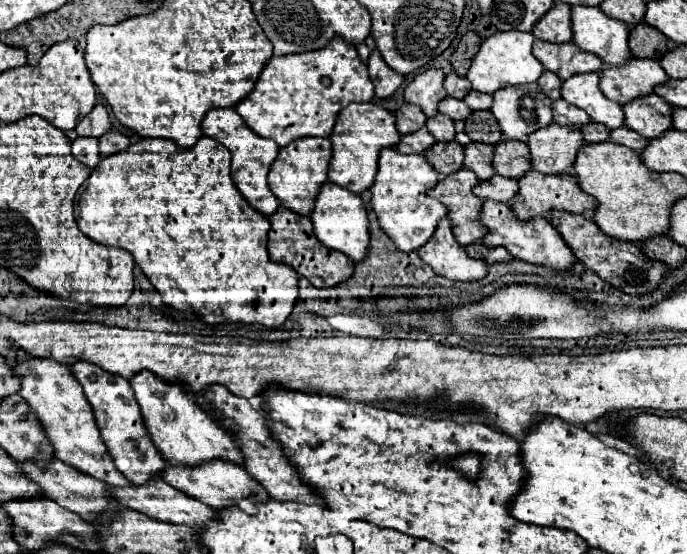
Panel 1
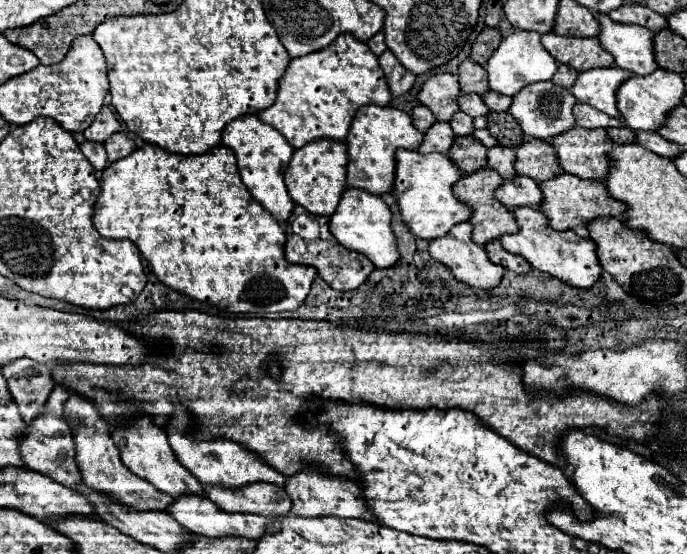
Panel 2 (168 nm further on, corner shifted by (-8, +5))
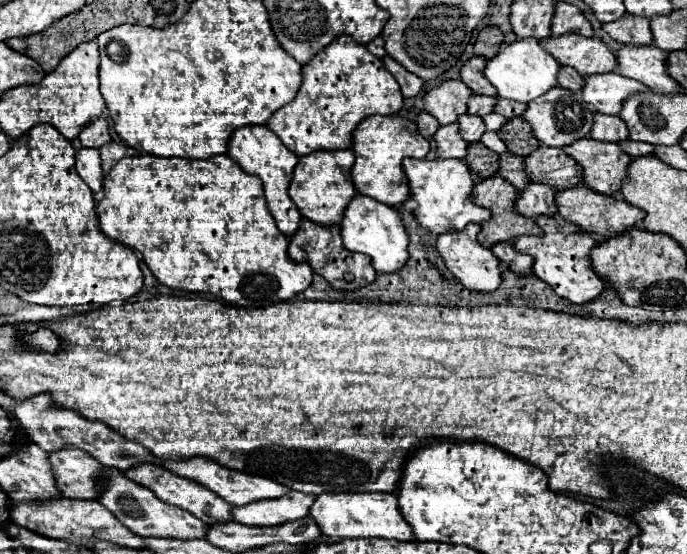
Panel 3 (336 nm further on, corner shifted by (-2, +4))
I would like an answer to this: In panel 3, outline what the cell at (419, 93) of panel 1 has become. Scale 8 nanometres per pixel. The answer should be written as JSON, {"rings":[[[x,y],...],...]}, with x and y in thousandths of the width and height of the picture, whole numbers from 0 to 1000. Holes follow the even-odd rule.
{"rings":[[[646,144],[617,170],[617,199],[640,224],[664,220],[678,202],[678,184],[687,162],[672,144]]]}

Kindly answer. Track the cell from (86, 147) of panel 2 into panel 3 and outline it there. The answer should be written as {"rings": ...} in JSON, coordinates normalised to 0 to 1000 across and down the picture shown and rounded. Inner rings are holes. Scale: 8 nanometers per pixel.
{"rings":[[[116,267],[111,274],[111,307],[119,318],[119,325],[137,347],[143,347],[148,339],[151,310],[146,303],[146,278],[143,278],[143,271],[137,271],[137,267]]]}

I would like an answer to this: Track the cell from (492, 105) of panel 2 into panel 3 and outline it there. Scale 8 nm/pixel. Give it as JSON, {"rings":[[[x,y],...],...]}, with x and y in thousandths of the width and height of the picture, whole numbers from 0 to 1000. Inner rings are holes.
{"rings":[[[725,177],[722,195],[719,195],[719,202],[731,206],[734,213],[757,209],[763,199],[766,199],[766,188],[760,188],[760,184],[748,184],[748,181],[731,181],[731,177]]]}

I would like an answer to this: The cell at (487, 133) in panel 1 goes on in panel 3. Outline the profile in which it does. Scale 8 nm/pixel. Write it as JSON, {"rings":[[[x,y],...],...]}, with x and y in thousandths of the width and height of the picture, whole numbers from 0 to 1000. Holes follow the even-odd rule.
{"rings":[[[748,213],[739,217],[728,235],[725,235],[728,253],[737,260],[742,278],[754,278],[754,282],[769,282],[771,274],[777,274],[777,267],[783,264],[783,253],[774,245],[771,238],[771,224],[763,213]]]}

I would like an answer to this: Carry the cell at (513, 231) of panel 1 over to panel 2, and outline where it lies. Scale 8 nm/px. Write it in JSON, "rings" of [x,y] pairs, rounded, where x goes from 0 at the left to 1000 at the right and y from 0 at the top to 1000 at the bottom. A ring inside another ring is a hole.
{"rings":[[[754,374],[745,384],[751,392],[757,417],[751,424],[734,424],[728,431],[737,453],[763,464],[777,486],[792,489],[838,522],[859,522],[873,504],[876,482],[865,457],[865,435],[850,431],[836,417],[806,417],[798,406],[798,395],[792,395],[792,384],[786,377]]]}

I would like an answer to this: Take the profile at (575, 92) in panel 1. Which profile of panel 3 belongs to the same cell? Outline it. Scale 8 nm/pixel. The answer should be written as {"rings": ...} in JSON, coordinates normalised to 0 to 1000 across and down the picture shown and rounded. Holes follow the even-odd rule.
{"rings":[[[897,130],[853,137],[844,162],[847,177],[862,188],[873,206],[900,206],[902,188],[926,166],[943,166],[943,159]]]}

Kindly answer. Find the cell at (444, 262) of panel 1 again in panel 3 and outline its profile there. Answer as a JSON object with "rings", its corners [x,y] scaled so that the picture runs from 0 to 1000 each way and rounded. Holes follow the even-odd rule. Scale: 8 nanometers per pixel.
{"rings":[[[681,404],[672,419],[655,419],[655,422],[640,422],[635,433],[638,458],[643,462],[649,484],[667,502],[667,509],[681,520],[681,523],[696,523],[696,527],[716,527],[728,516],[728,487],[725,487],[725,469],[722,462],[696,440],[693,422],[699,408],[696,404]]]}

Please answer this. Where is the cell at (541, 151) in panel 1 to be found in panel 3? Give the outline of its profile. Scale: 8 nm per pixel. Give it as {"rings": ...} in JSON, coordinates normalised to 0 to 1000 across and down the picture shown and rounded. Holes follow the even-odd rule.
{"rings":[[[847,249],[818,267],[847,303],[847,325],[868,347],[897,354],[911,318],[917,282],[894,256],[873,256],[865,249]]]}

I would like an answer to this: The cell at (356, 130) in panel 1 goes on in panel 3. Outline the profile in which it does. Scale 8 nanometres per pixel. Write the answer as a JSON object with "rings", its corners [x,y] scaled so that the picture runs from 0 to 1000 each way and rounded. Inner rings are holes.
{"rings":[[[571,206],[571,209],[536,209],[512,238],[512,271],[518,292],[512,300],[512,332],[521,350],[539,354],[565,372],[579,372],[594,361],[594,329],[585,310],[585,285],[620,285],[626,274],[626,256],[608,242],[606,224]]]}

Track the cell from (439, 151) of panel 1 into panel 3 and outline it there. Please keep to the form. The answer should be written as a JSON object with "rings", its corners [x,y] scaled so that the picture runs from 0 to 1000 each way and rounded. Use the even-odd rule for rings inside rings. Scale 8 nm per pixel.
{"rings":[[[702,256],[681,260],[675,292],[684,303],[684,310],[699,325],[719,318],[722,307],[725,307],[725,278],[710,271]]]}

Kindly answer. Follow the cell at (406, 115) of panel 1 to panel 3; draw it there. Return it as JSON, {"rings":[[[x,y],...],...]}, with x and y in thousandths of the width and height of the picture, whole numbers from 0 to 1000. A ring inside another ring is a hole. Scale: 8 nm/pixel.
{"rings":[[[614,202],[611,209],[608,209],[608,217],[606,217],[606,224],[608,224],[608,238],[617,245],[617,249],[629,249],[632,245],[632,238],[638,235],[638,217],[632,213],[632,209],[626,209],[623,202]]]}

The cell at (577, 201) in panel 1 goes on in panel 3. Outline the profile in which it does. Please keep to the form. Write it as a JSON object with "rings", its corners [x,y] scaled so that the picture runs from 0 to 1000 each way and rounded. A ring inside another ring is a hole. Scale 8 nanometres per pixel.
{"rings":[[[853,332],[812,343],[809,361],[812,361],[812,386],[824,401],[833,401],[844,415],[862,422],[868,433],[897,426],[897,422],[908,419],[911,412],[920,412],[920,408],[932,404],[934,401],[934,390],[937,390],[937,383],[932,375],[923,375],[911,361],[897,357],[897,354],[882,354],[882,350],[873,350],[873,347],[865,347]]]}

